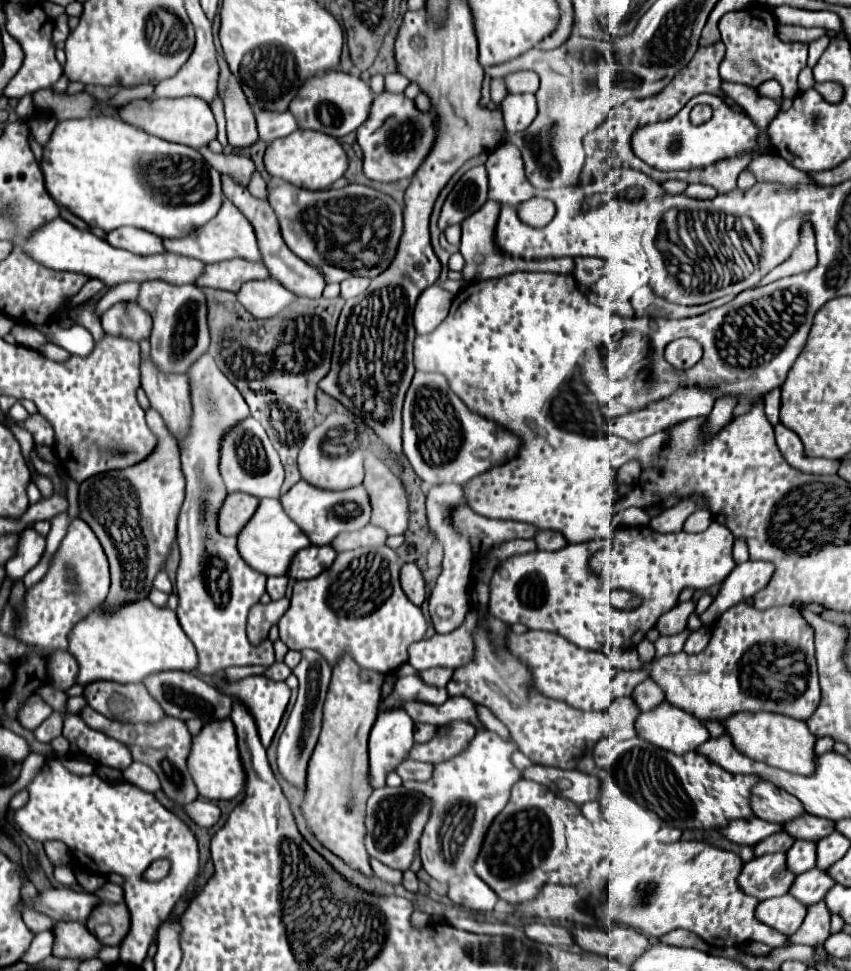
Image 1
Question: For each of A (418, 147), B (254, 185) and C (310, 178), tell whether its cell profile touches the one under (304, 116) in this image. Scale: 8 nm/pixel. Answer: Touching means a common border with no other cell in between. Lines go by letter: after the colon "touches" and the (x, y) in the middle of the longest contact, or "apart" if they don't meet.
A: touches (368, 114)
B: apart
C: touches (320, 132)

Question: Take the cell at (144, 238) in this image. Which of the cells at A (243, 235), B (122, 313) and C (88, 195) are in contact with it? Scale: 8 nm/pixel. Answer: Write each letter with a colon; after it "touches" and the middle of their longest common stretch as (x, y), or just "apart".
A: touches (163, 246)
B: apart
C: touches (138, 228)

